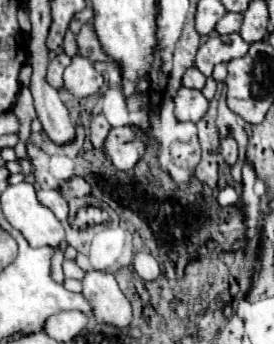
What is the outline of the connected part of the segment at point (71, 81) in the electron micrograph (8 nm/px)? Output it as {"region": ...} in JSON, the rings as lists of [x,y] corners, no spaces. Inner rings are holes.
{"region":[[[74,56],[70,66],[64,70],[64,90],[76,98],[92,96],[104,86],[104,76],[94,68],[92,60],[86,56]]]}

